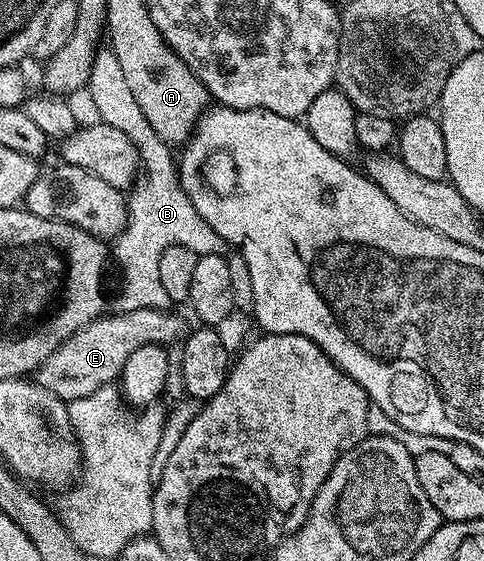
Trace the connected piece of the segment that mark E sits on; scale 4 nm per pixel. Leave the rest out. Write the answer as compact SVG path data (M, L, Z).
M166 309L132 310L127 313L111 312L80 327L36 371L36 384L44 391L52 391L62 401L84 399L99 387L115 384L122 376L124 363L140 347L149 345L173 346L187 336L186 321Z

